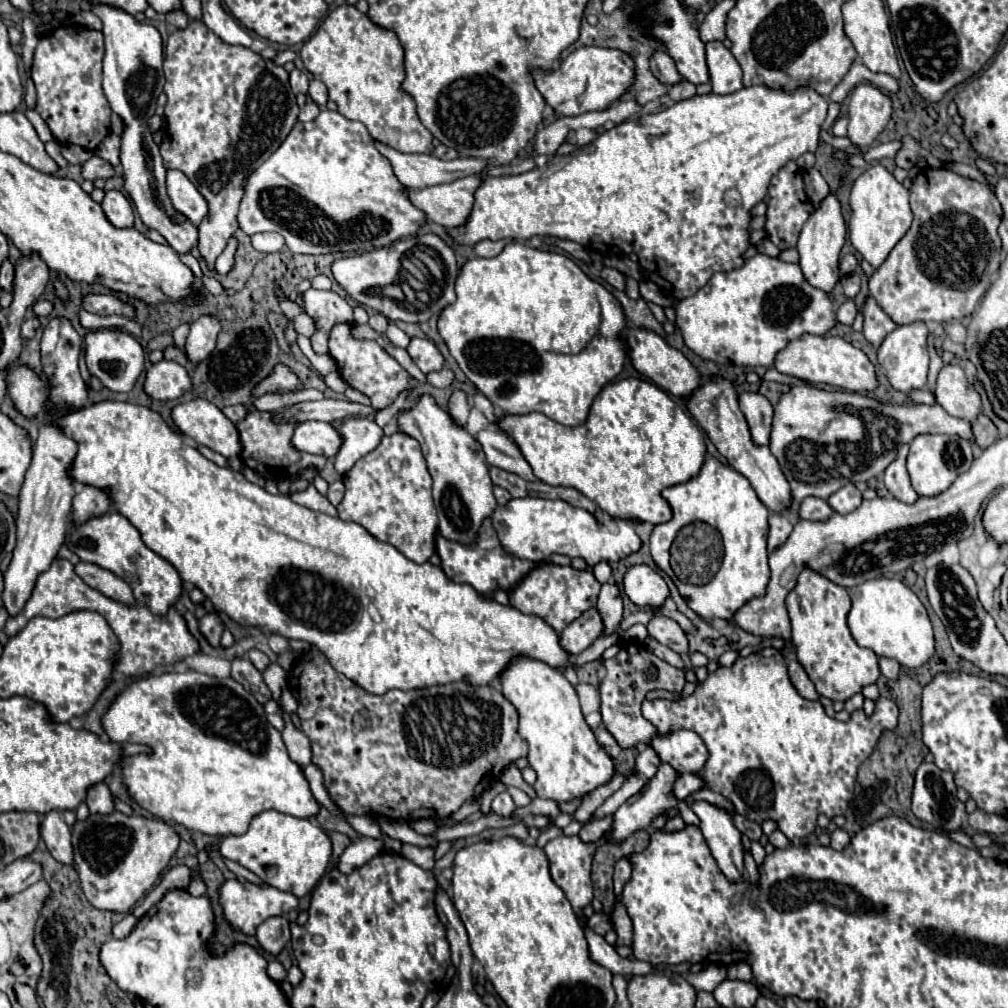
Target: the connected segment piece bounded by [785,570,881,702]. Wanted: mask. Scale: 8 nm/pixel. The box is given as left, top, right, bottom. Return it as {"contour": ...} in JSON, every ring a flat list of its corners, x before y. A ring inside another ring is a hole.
{"contour":[[803,570,795,590,787,596,785,606,791,620,791,640,795,644,797,662,803,666,821,696,833,702,845,702,853,694,859,694,867,684,877,682,881,672,875,652,857,646,847,630,847,610,851,608,847,590,827,582,827,578,819,578,813,570]]}

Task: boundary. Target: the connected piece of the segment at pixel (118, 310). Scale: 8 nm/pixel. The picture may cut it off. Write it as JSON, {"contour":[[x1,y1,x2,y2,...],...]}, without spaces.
{"contour":[[87,294,81,298,81,302,87,312,101,314,101,316,121,314,121,316,133,318,133,314,135,314,135,308,131,304,121,302,117,296,109,296,109,294]]}

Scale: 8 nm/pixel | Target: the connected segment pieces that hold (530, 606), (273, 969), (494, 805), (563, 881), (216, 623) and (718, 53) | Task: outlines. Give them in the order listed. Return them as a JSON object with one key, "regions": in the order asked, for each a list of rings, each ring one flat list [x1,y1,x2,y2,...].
{"regions":[[[537,564,513,590,509,590,509,604,523,614,541,616,557,632,563,632,575,618,597,604,601,584,591,570,575,570,571,566]],[[273,960,273,962,267,966,267,974,269,974,269,978,271,978,271,980,275,980,275,982,285,980,285,976,287,976,285,968,283,968,277,960]],[[501,792,493,798,491,802,491,810,499,816,509,816,513,810,515,810,515,802,511,800,511,796,507,792]],[[557,836,555,840,549,840,543,848,543,852,547,854,549,860,549,868,551,868,551,878,553,882,565,892,567,900,571,902,575,914,583,916,583,908,587,904,591,904,594,898,593,886,591,886,591,860,593,860,593,852,597,850,597,846,603,844,603,838,599,838,595,844,583,844,579,840,579,836]],[[205,614,201,620,199,620,199,630,201,634,207,638,207,642,211,646,219,646,219,640,221,640,221,632,223,632,223,622,219,618,219,614]],[[707,42,707,68,715,94,733,94,743,88,741,66,723,42]]]}

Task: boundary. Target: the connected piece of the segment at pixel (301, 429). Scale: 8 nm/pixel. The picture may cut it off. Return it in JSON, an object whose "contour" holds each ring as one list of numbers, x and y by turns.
{"contour":[[301,422,295,428,291,444,297,450,305,450,309,454,335,456,343,444,341,434,329,422]]}

